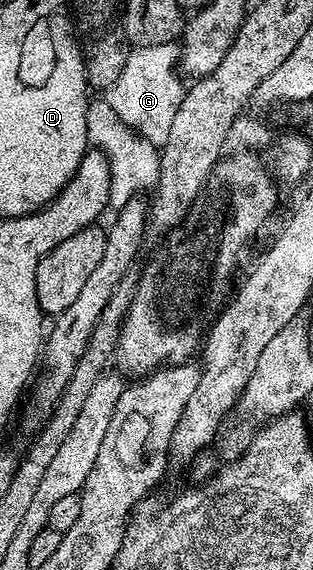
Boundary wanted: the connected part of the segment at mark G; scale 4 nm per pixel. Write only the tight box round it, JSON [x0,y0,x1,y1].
[105,42,185,148]

